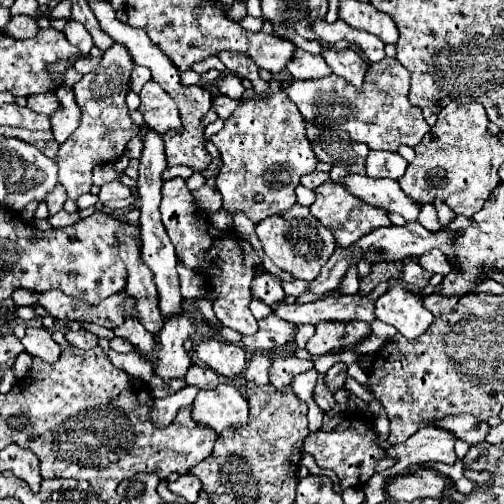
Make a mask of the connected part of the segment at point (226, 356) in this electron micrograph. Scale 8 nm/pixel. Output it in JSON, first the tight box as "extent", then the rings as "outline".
{"extent":[197,340,247,378],"outline":[[[207,340],[197,346],[199,360],[211,370],[215,370],[217,374],[227,376],[227,378],[239,376],[243,372],[245,362],[247,362],[245,354],[247,352],[241,346],[221,342],[221,340]]]}

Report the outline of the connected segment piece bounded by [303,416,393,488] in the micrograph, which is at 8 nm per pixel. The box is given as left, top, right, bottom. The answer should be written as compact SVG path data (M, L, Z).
M365 416L345 418L331 432L311 432L303 442L303 450L315 458L319 468L333 470L339 476L341 488L363 486L375 472L393 466L393 458L387 456L387 452L377 444L377 434L373 432Z

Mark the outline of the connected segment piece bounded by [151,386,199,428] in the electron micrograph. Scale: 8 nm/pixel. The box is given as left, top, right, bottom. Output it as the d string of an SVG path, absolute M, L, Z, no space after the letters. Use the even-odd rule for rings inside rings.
M185 386L183 390L175 392L167 398L157 400L157 406L153 406L153 416L151 418L157 422L159 428L168 426L169 422L175 418L177 410L183 408L183 406L191 406L197 394L199 394L197 386Z

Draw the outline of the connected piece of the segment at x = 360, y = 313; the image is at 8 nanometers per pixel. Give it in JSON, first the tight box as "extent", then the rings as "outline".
{"extent":[273,294,377,326],"outline":[[[359,294],[341,296],[341,298],[323,298],[307,304],[281,302],[277,304],[277,308],[273,308],[273,314],[295,326],[299,324],[315,326],[319,322],[351,322],[351,320],[361,320],[371,324],[373,320],[377,320],[375,302]]]}

